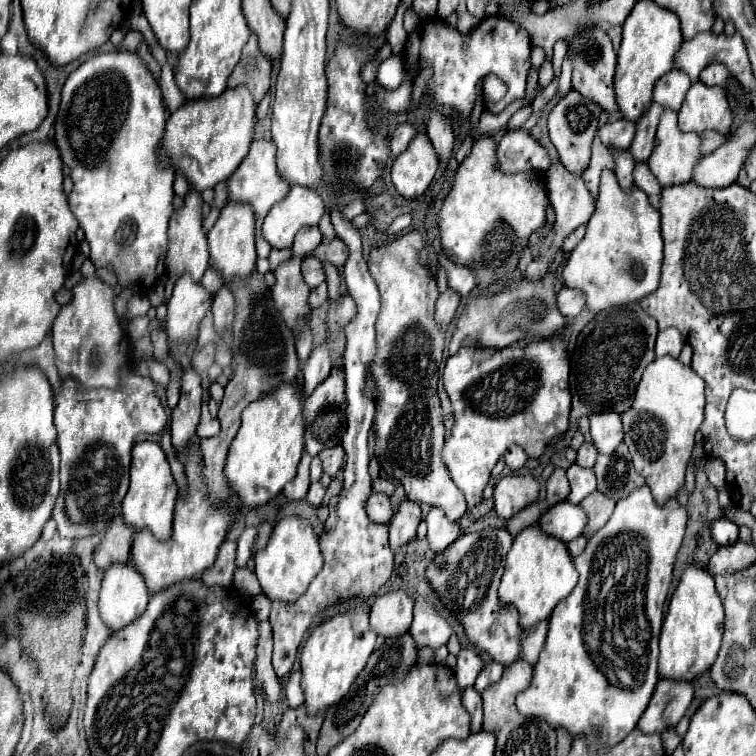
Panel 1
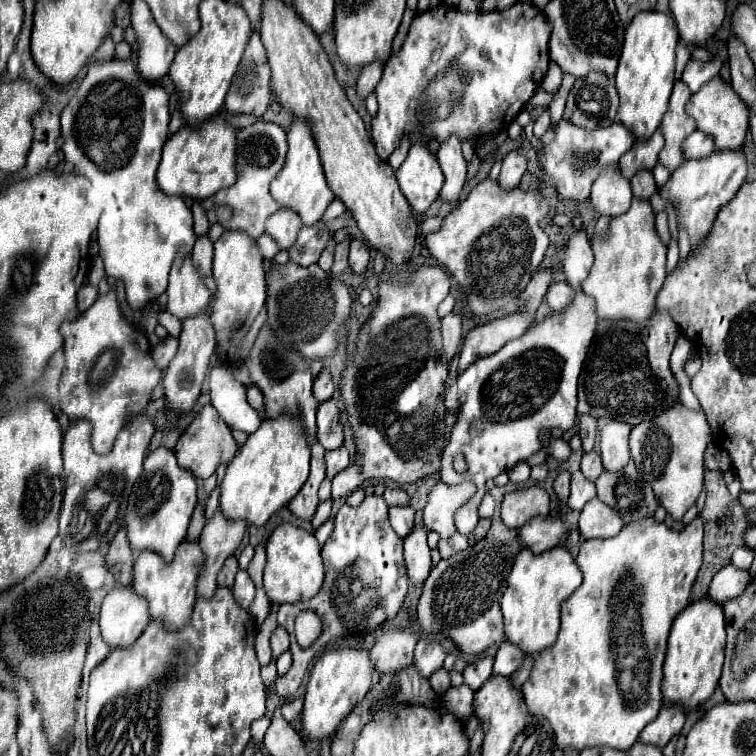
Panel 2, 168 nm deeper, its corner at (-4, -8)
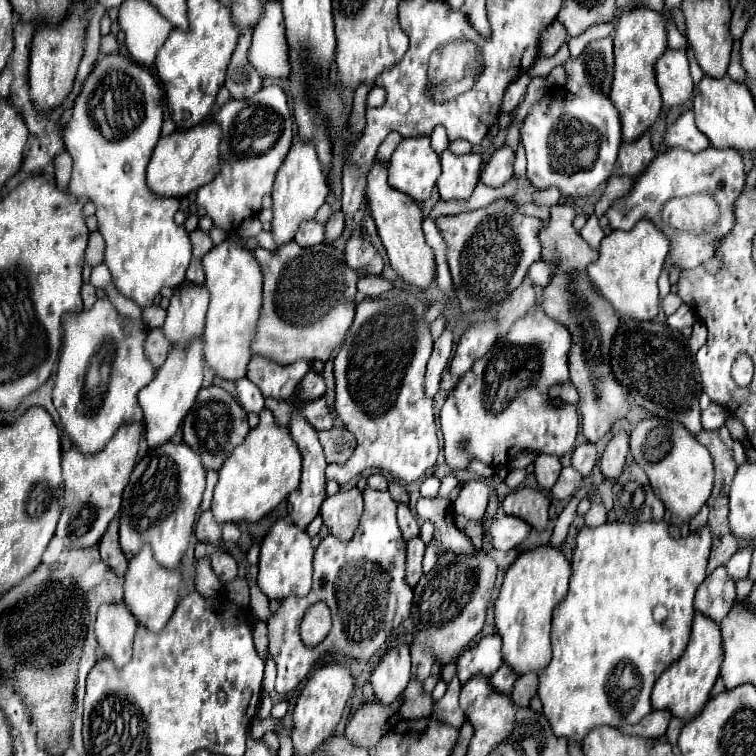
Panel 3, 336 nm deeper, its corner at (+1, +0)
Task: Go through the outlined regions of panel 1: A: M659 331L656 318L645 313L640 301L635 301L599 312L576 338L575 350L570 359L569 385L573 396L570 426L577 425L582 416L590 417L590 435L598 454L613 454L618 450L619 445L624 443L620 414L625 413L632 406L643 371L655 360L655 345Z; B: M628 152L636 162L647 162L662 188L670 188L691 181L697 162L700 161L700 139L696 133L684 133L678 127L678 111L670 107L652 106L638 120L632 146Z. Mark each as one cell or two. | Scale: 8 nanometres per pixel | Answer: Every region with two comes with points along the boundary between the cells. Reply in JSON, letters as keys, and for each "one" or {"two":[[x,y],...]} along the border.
{"A":{"two":[[619,414],[612,411],[600,411],[593,413],[590,417]]},"B":{"two":[[664,107],[659,116],[654,146],[646,159],[647,161]]}}

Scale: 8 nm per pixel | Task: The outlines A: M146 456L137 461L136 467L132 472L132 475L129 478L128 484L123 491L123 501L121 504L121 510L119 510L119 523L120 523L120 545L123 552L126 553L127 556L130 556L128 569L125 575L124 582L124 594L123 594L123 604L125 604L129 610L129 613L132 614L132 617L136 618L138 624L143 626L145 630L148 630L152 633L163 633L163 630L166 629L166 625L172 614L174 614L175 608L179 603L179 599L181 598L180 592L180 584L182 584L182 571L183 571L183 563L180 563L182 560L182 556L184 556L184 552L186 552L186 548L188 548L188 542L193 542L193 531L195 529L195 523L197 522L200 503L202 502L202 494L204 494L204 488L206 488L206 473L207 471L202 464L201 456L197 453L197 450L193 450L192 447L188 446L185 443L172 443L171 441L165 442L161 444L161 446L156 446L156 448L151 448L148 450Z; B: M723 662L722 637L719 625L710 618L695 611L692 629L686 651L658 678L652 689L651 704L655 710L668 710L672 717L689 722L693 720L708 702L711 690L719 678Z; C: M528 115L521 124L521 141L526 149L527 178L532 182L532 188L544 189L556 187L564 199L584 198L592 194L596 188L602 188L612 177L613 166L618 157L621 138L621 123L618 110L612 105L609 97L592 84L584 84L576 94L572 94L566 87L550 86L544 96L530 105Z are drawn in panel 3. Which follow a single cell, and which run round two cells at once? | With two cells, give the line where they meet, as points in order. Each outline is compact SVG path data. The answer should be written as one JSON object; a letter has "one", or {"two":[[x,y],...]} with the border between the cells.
{"A":{"two":[[130,556],[146,544],[150,548],[154,560],[163,567],[181,567]]},"B":"one","C":"one"}

